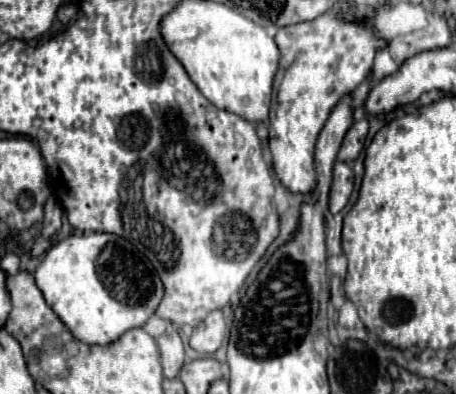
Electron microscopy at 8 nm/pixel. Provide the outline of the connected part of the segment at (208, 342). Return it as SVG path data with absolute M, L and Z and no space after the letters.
M213 311L207 315L207 319L201 323L201 329L197 327L189 339L189 345L197 353L215 353L225 339L225 317L221 311Z

